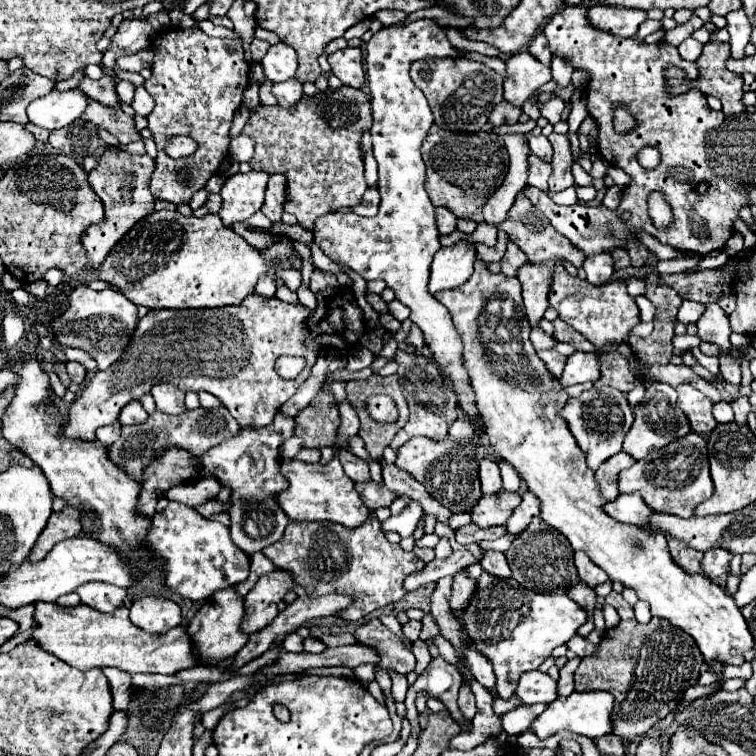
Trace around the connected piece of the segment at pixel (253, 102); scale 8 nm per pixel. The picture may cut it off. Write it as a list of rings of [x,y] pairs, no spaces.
[[[250,84],[246,90],[244,90],[244,104],[246,108],[254,110],[256,106],[260,106],[260,100],[258,100],[258,84]]]

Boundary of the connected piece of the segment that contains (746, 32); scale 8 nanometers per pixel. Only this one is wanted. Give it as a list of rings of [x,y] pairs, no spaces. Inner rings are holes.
[[[736,10],[726,16],[728,32],[730,32],[730,46],[732,46],[732,58],[744,58],[744,46],[750,42],[752,26],[742,10]]]

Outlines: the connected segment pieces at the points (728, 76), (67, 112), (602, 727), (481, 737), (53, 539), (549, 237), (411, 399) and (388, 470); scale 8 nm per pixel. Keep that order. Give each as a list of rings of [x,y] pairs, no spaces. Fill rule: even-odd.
[[[710,42],[704,46],[702,56],[696,60],[700,66],[700,78],[692,82],[692,86],[698,86],[704,94],[716,96],[722,106],[724,114],[740,114],[744,112],[742,104],[742,76],[726,70],[726,58],[728,58],[728,44],[722,42]]]
[[[76,88],[64,92],[52,90],[28,104],[28,120],[40,128],[56,130],[80,118],[86,106],[86,94]]]
[[[572,692],[570,696],[566,698],[556,698],[548,710],[534,720],[532,724],[532,730],[536,732],[538,738],[548,738],[560,730],[570,730],[570,732],[576,732],[576,734],[582,734],[582,736],[588,736],[588,738],[600,738],[600,736],[606,736],[606,734],[612,734],[614,732],[614,726],[612,726],[612,708],[614,708],[614,696],[608,694],[608,692]]]
[[[476,680],[470,684],[470,690],[474,692],[476,706],[478,706],[478,712],[474,716],[474,728],[470,732],[466,732],[466,734],[458,734],[458,738],[452,738],[450,748],[470,750],[476,744],[492,740],[502,732],[500,716],[494,714],[494,710],[492,710],[492,700],[494,698],[490,696],[490,692]]]
[[[66,506],[62,512],[54,512],[46,524],[46,528],[42,530],[40,538],[36,540],[36,546],[30,550],[28,560],[30,562],[38,562],[42,560],[56,542],[78,536],[80,534],[80,518],[78,518],[78,510]]]
[[[520,192],[520,194],[516,196],[516,202],[514,202],[514,206],[510,208],[510,212],[512,212],[512,216],[506,218],[506,220],[500,224],[500,228],[508,234],[510,242],[514,242],[514,244],[528,256],[530,262],[546,262],[546,260],[550,260],[550,258],[564,256],[564,260],[572,262],[576,268],[582,266],[582,262],[586,260],[586,256],[584,256],[566,236],[562,236],[558,230],[554,230],[554,226],[550,224],[550,220],[526,198],[524,192]]]
[[[396,350],[394,358],[398,362],[400,386],[402,386],[402,392],[404,392],[408,408],[410,408],[410,420],[394,436],[390,448],[398,450],[402,444],[406,444],[414,436],[426,436],[426,438],[432,438],[432,440],[444,440],[448,436],[448,428],[458,418],[456,398],[454,398],[452,390],[446,386],[442,374],[436,370],[436,366],[430,364],[430,360],[424,358],[422,354],[412,356],[412,354],[406,354],[404,350]]]
[[[380,458],[378,462],[382,464],[382,478],[386,478],[386,486],[390,490],[396,490],[398,494],[408,496],[412,500],[418,500],[424,506],[426,514],[434,514],[444,524],[448,522],[452,512],[448,508],[444,508],[438,500],[434,500],[420,482],[416,482],[408,472],[400,470],[396,464],[386,464],[384,458]]]

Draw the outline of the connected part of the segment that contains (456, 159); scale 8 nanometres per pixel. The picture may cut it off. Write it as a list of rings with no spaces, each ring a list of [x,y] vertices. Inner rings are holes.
[[[432,126],[422,142],[422,160],[426,164],[426,192],[430,196],[430,202],[434,206],[448,208],[456,218],[468,218],[476,224],[484,222],[482,208],[486,200],[498,190],[500,182],[504,180],[504,174],[508,172],[508,152],[504,150],[502,136],[490,132],[490,130],[478,130],[472,134],[456,134],[442,130],[438,126]]]

